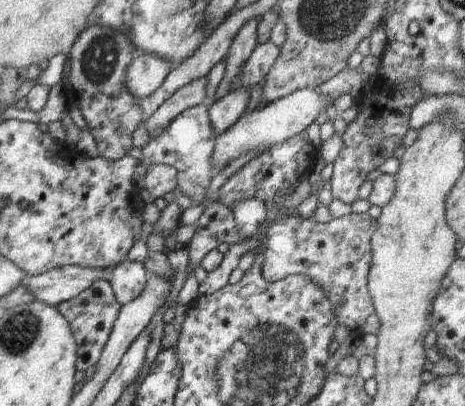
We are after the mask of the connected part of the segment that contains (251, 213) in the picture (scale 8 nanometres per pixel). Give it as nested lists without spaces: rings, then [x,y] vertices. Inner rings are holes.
[[[243,200],[233,204],[231,211],[234,215],[239,235],[244,241],[253,237],[261,229],[261,233],[265,233],[267,227],[261,227],[261,223],[265,223],[265,217],[267,217],[265,205]]]

